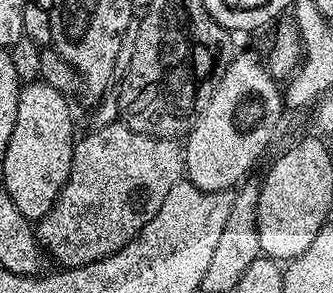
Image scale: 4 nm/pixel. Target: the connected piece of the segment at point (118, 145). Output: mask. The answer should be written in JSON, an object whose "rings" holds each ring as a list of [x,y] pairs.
{"rings":[[[115,122],[116,124],[108,124],[105,128],[96,128],[89,136],[84,136],[75,141],[72,149],[72,165],[70,166],[70,174],[66,178],[66,182],[62,186],[62,190],[58,194],[58,198],[54,202],[54,206],[40,219],[35,225],[36,236],[40,239],[40,246],[44,249],[49,257],[52,256],[57,260],[61,269],[65,268],[81,268],[88,263],[93,263],[98,259],[104,259],[108,255],[122,250],[124,246],[131,242],[133,238],[142,230],[144,226],[158,212],[158,208],[162,206],[162,202],[166,199],[166,194],[171,187],[182,180],[185,175],[184,171],[184,154],[181,145],[175,139],[165,138],[163,136],[147,136],[141,132],[131,132],[128,125],[123,122]]]}

